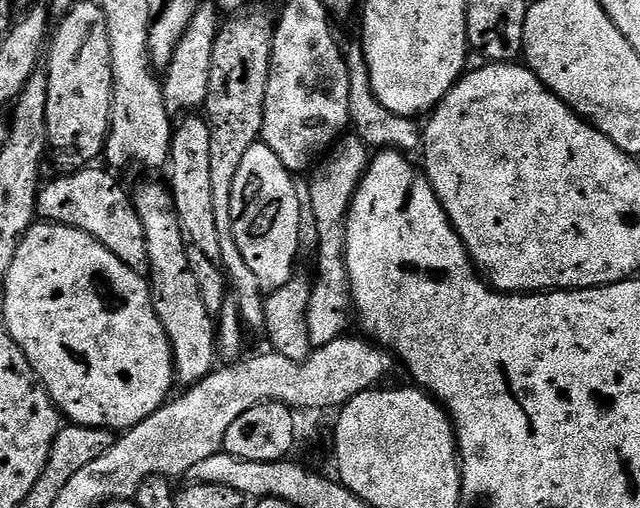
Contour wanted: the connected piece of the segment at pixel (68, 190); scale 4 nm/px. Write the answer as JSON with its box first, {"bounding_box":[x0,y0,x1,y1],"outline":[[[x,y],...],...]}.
{"bounding_box":[36,169,147,275],"outline":[[[80,169],[69,177],[60,177],[57,181],[50,182],[49,185],[47,182],[36,200],[37,218],[44,223],[86,231],[86,235],[98,239],[98,243],[118,255],[118,259],[122,259],[126,267],[141,275],[147,274],[146,231],[142,231],[142,219],[138,219],[138,211],[132,206],[129,190],[120,186],[120,181],[116,178],[119,176],[104,169]]]}

